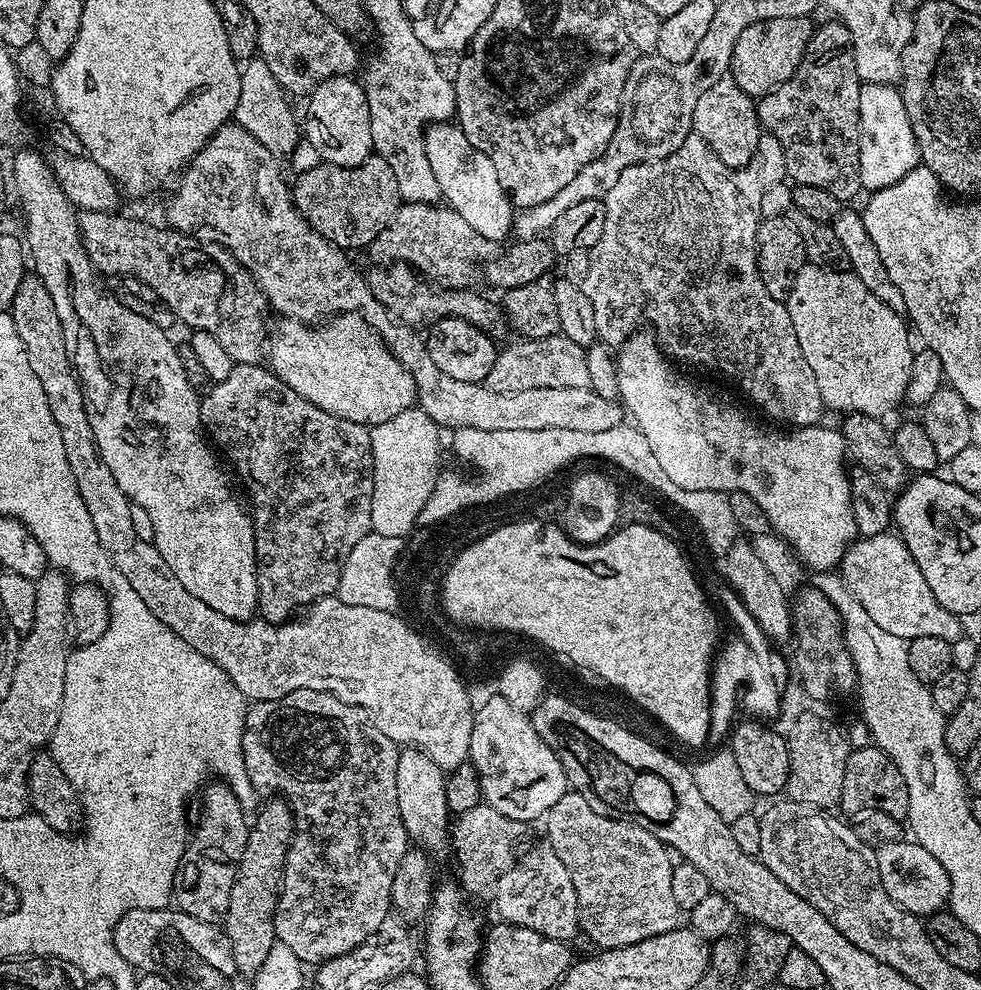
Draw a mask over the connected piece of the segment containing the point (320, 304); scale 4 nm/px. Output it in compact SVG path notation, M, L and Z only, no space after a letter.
M229 122L221 126L208 139L208 145L196 155L188 167L183 169L184 184L176 188L176 196L168 200L164 216L167 227L198 238L202 242L217 244L226 249L236 261L255 278L256 284L268 301L271 311L281 312L286 320L299 320L302 324L316 326L325 318L346 312L362 314L364 321L384 339L388 349L402 362L416 383L416 398L419 407L444 430L473 428L474 430L571 430L575 427L601 428L613 419L614 409L603 396L587 387L575 388L557 384L544 389L523 390L514 394L498 394L490 390L487 383L458 382L434 366L430 358L425 337L420 336L411 324L402 324L392 313L385 310L382 302L370 290L365 273L359 272L345 253L322 234L318 234L306 223L304 216L292 205L292 190L289 181L280 173L277 157L242 125Z

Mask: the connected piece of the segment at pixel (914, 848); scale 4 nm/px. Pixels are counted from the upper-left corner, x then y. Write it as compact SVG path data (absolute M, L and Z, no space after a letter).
M905 838L898 842L882 844L876 848L878 858L878 874L882 878L882 886L886 886L886 894L902 910L921 918L927 918L939 912L948 904L948 895L952 893L952 883L938 858L930 854L922 845Z

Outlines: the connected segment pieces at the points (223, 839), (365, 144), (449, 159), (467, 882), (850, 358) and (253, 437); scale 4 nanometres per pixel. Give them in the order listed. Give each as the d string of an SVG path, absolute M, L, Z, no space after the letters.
M209 783L203 789L203 796L204 809L200 812L200 821L197 824L195 821L190 832L191 839L180 855L180 865L172 883L172 900L175 907L190 914L190 918L219 925L230 906L230 890L240 868L244 844L248 841L250 820L244 817L245 809L227 783Z
M349 76L327 79L315 88L307 100L302 132L314 150L318 151L323 163L353 168L361 165L373 153L369 103L366 102L363 85L357 79Z
M452 122L431 125L425 131L424 145L447 207L460 214L486 242L509 235L513 231L514 205L502 190L502 182L498 182L494 162L482 150L470 146L466 134Z
M483 802L457 815L450 830L450 852L456 855L459 887L469 897L481 896L491 901L502 874L510 871L529 847L528 828L525 821L506 818L506 814Z
M808 262L805 263L802 270L798 270L798 278L794 278L794 286L792 287L790 295L787 297L787 302L792 307L794 322L796 323L798 334L800 335L800 341L806 350L806 358L810 358L810 366L814 366L814 374L818 374L818 382L822 386L825 405L831 406L831 404L833 404L840 412L858 414L862 416L860 418L866 422L887 421L889 418L897 415L896 410L902 404L905 405L907 403L910 394L911 379L913 379L914 360L918 351L918 343L916 344L918 332L914 327L913 317L902 304L900 306L888 296L891 295L888 295L885 289L873 283L873 281L865 275L863 268L858 263L849 262L842 266L827 268L826 266L818 266L817 264Z
M233 364L230 378L215 381L200 401L200 423L211 443L232 459L248 491L252 529L256 532L259 619L267 624L286 624L301 610L337 591L341 565L363 536L372 531L371 431L306 402L306 398L287 388L271 368L260 364Z

